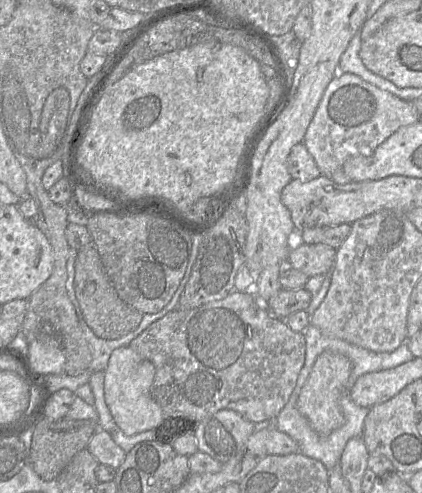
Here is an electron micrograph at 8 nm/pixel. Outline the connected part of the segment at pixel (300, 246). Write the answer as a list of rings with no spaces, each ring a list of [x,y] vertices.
[[[298,233],[298,240],[291,244],[291,250],[288,254],[286,265],[298,271],[301,271],[308,277],[325,275],[335,264],[337,249],[326,244],[304,244]]]

